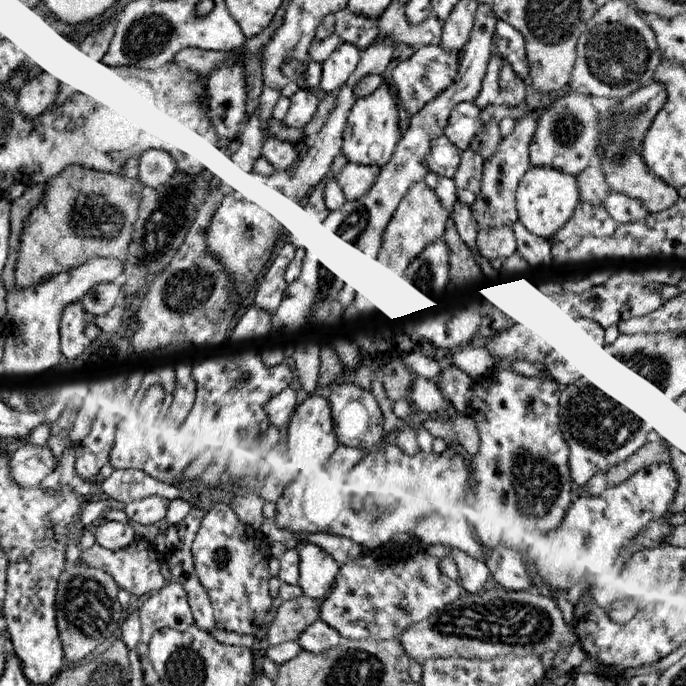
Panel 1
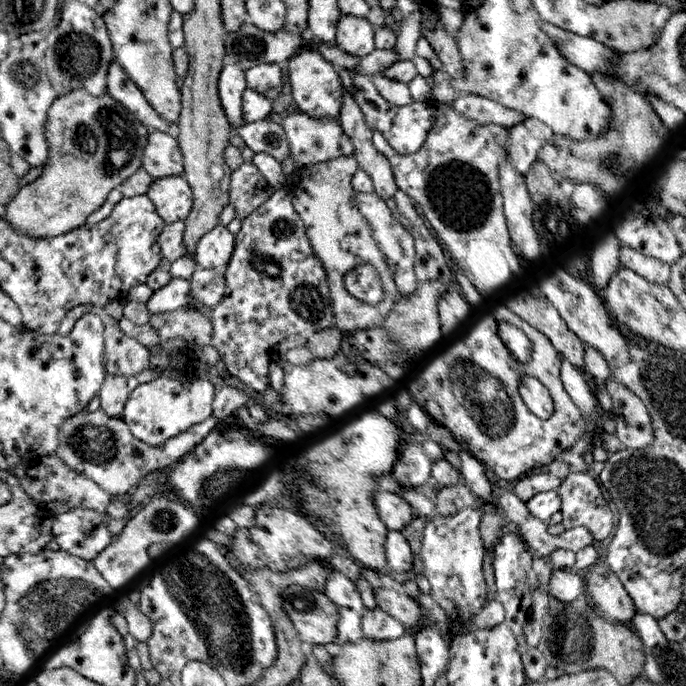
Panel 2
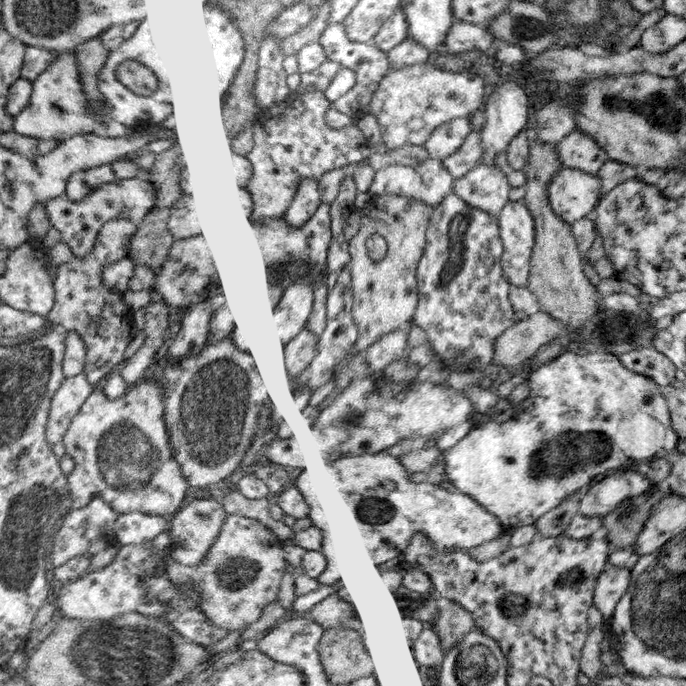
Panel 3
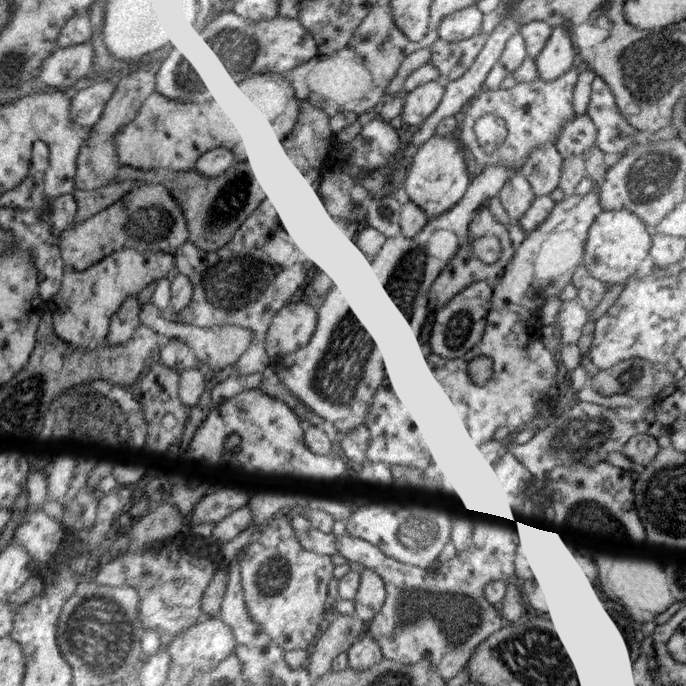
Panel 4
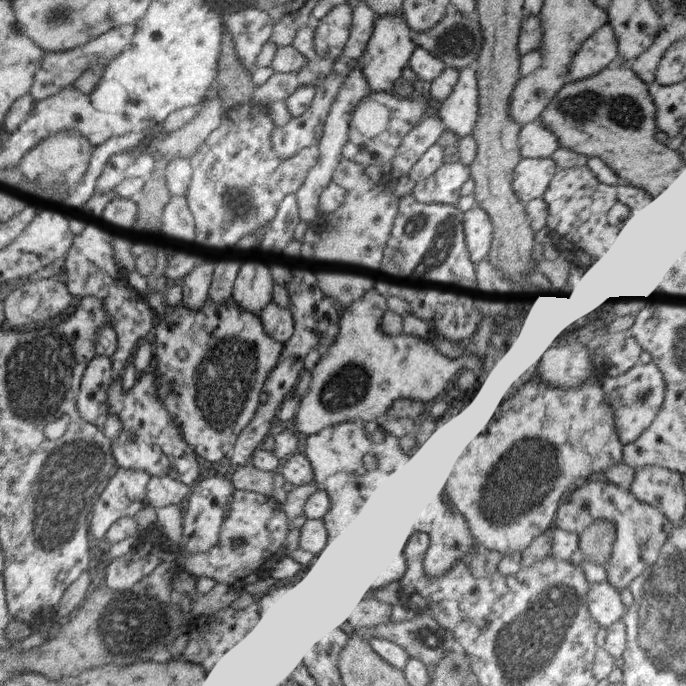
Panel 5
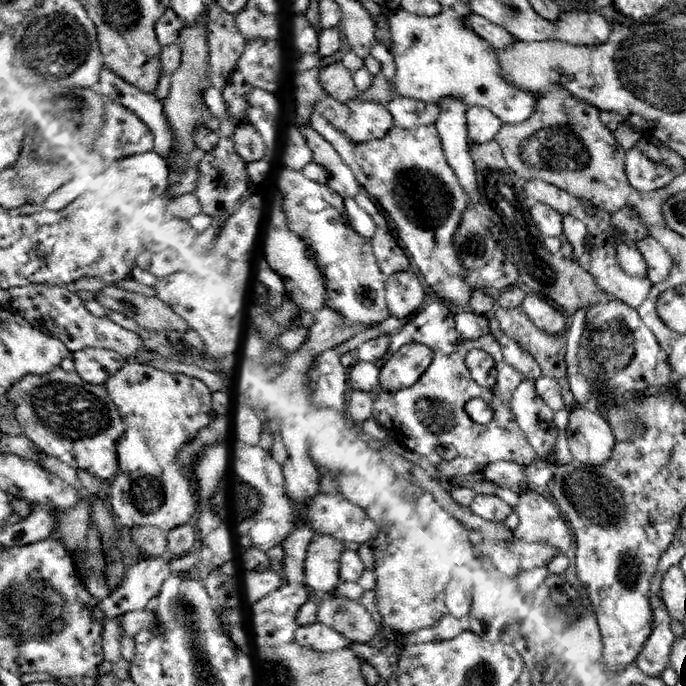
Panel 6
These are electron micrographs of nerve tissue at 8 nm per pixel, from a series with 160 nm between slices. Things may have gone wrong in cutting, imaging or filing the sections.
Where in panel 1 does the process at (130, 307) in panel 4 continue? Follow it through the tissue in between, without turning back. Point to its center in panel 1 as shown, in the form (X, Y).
(72, 336)

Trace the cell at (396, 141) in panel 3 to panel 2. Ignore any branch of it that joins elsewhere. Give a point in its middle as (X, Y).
(313, 141)

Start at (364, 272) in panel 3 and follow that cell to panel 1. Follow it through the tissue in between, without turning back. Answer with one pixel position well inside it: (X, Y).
(420, 217)

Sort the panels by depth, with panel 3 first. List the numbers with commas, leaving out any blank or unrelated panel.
3, 5, 2, 6, 1, 4

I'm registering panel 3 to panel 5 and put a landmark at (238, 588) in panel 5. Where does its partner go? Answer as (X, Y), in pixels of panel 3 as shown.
(242, 624)

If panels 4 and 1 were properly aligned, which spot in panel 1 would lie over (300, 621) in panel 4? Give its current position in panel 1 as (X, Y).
(250, 607)

